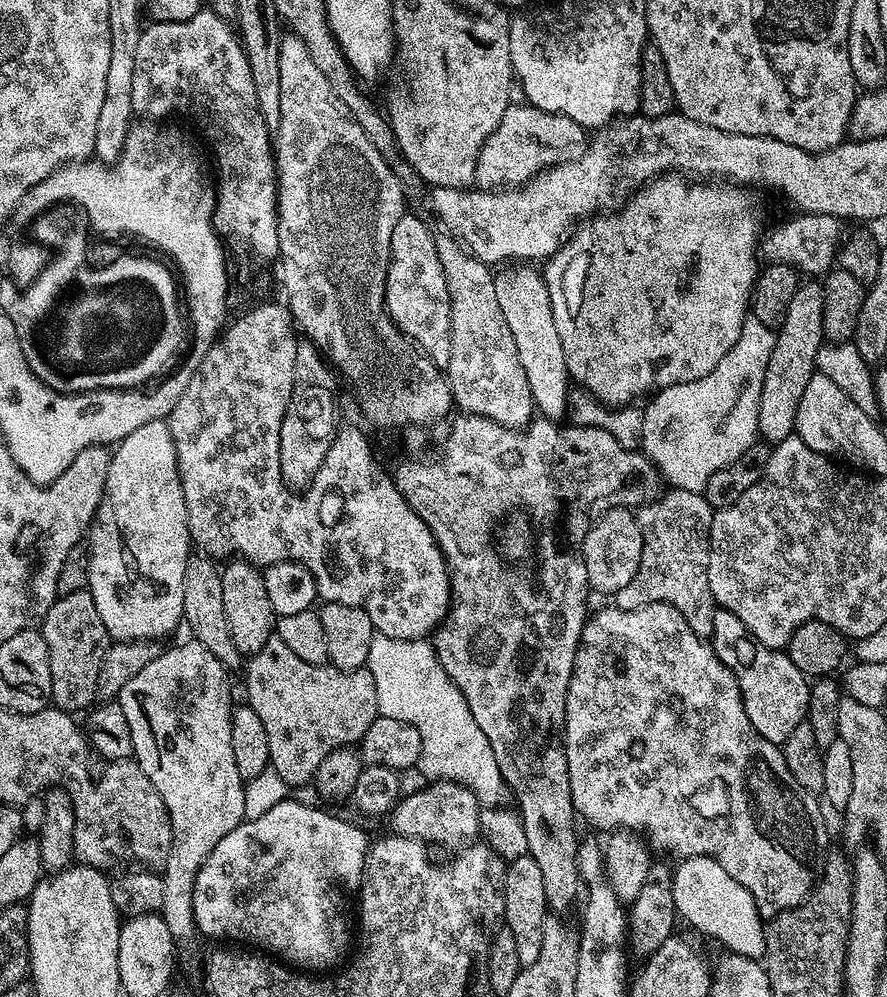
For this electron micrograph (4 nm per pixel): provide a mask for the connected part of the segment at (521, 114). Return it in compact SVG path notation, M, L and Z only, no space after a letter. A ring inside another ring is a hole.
M527 102L512 104L504 111L502 122L498 122L478 154L475 187L480 190L499 190L505 186L525 184L544 169L571 157L585 140L585 129L562 114L535 108Z

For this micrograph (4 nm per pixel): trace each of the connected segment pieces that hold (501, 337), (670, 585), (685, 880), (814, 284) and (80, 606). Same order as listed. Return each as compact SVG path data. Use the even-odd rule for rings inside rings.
M443 235L436 236L436 249L438 262L442 262L442 270L446 274L446 290L450 294L450 346L446 353L446 379L452 391L452 403L468 416L484 416L503 427L523 429L534 416L530 382L526 382L526 370L522 370L514 338L510 338L510 326L506 326L506 318L502 310L498 310L498 298L494 298L493 269L474 258L451 235Z
M669 487L656 499L649 500L647 504L639 505L634 515L638 522L638 530L642 534L640 565L634 578L630 578L630 582L622 586L622 590L614 593L615 607L622 610L634 610L638 606L647 604L669 604L687 618L688 625L692 627L694 634L702 638L711 637L714 601L708 585L708 535L712 525L713 511L704 501L701 493L673 487Z
M689 856L679 861L672 873L672 893L676 911L688 924L693 924L704 936L725 944L729 953L737 956L763 957L764 930L762 917L754 898L716 860L709 856Z
M808 278L797 286L794 298L790 298L790 307L786 309L786 318L776 332L774 350L770 350L770 362L766 362L766 376L762 378L762 392L758 398L758 426L756 427L761 441L775 446L782 443L787 436L795 433L798 406L802 402L806 382L810 382L810 378L816 372L816 355L825 340L824 285L819 279Z
M85 590L57 596L39 629L46 638L46 650L50 654L51 703L69 714L91 709L97 699L98 666L102 666L102 654L106 654L110 643L91 592Z

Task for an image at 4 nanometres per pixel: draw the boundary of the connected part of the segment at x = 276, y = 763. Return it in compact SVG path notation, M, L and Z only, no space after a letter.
M273 634L247 661L248 673L244 676L244 688L248 691L246 704L258 714L266 730L267 745L269 746L269 765L271 771L282 778L282 782L293 786L306 785L313 779L315 771L322 760L332 751L345 746L359 745L360 740L370 730L370 722L374 722L380 711L378 694L374 690L374 678L367 667L355 668L343 672L328 664L311 664L302 662L298 654L290 651L290 646Z

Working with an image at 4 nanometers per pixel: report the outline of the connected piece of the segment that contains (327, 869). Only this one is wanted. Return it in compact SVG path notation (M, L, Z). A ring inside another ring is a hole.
M283 800L274 810L266 810L262 818L245 820L210 850L194 882L194 918L201 937L249 940L265 953L277 952L282 959L289 960L284 962L293 969L328 970L331 964L339 962L348 944L348 928L336 901L336 888L359 889L370 839L362 829L323 812L328 811L323 807L311 808L308 804L299 804L298 800Z

